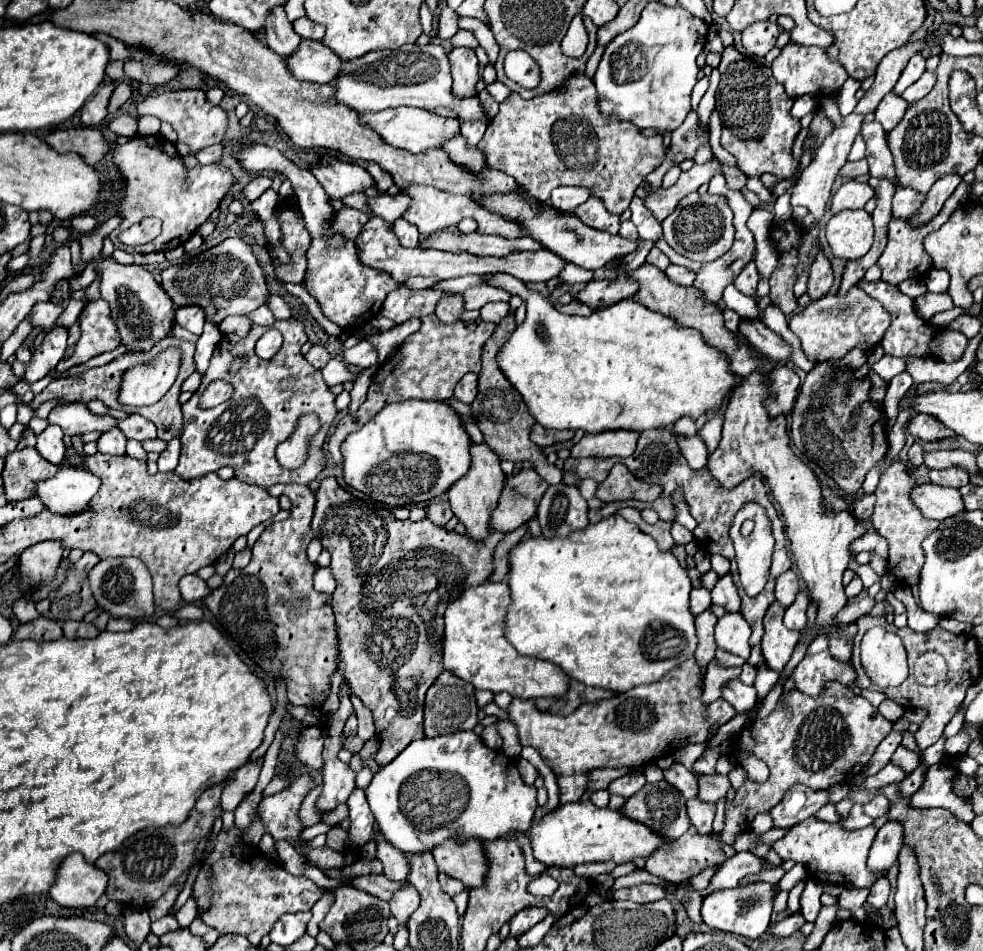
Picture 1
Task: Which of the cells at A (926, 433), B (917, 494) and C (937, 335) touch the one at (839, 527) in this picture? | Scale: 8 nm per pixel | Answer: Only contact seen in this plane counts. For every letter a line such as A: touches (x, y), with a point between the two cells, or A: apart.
A: apart
B: apart
C: apart

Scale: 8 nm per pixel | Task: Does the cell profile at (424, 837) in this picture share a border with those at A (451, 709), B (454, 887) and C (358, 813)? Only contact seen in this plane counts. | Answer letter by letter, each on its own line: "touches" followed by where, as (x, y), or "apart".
A: touches (448, 733)
B: apart
C: touches (369, 806)

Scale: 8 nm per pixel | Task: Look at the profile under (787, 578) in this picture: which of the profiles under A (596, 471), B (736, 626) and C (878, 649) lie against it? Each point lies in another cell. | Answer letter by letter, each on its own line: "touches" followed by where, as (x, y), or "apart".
A: touches (775, 580)
B: apart
C: apart

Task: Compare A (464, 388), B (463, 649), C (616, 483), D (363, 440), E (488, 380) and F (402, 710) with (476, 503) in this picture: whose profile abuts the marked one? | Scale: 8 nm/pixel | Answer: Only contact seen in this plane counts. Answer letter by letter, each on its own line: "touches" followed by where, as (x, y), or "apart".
A: apart
B: apart
C: apart
D: touches (465, 472)
E: touches (492, 450)
F: touches (477, 539)

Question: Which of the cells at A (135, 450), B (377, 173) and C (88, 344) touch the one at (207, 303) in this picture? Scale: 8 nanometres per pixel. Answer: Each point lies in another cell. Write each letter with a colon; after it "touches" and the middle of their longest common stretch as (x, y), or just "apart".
A: apart
B: apart
C: apart

